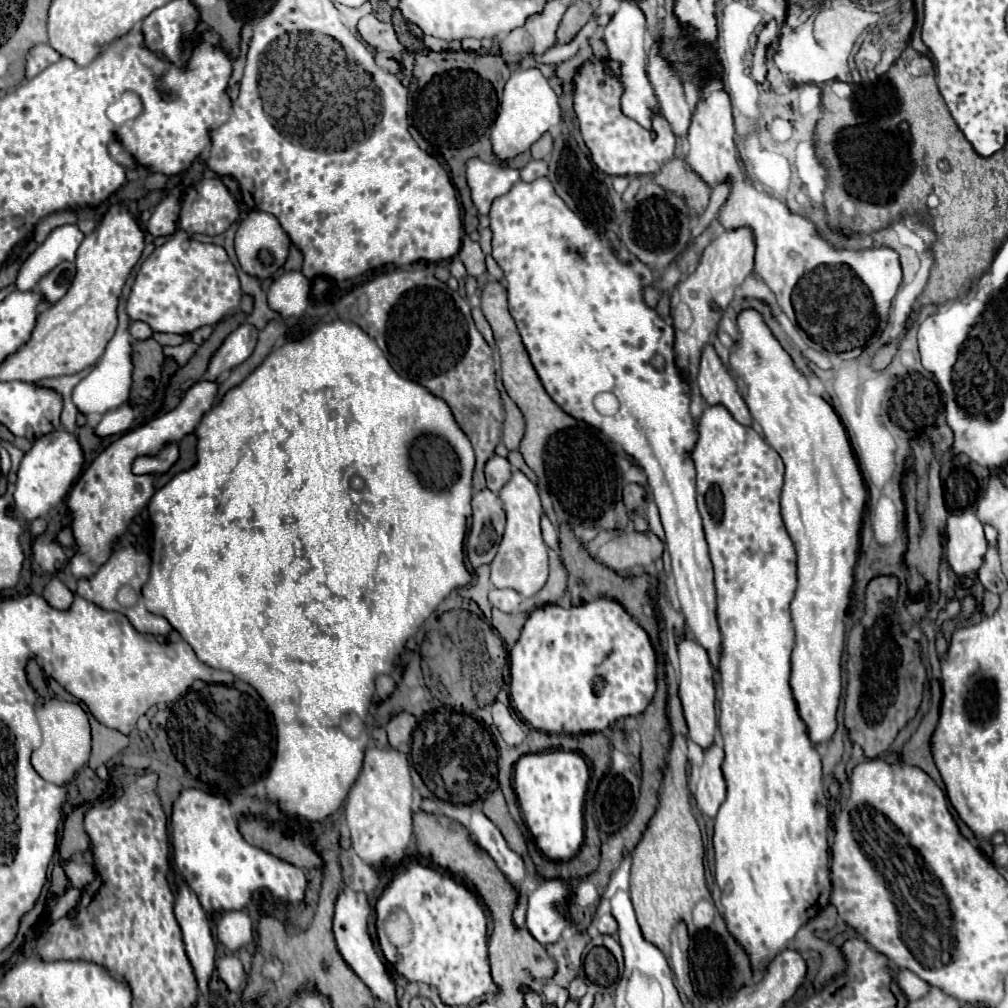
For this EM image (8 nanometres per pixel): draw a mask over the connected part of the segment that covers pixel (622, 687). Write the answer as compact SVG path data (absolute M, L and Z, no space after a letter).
M594 599L592 603L580 603L570 609L562 609L558 605L544 605L530 613L522 627L520 639L510 651L510 695L520 717L528 721L534 729L546 733L600 733L622 717L634 717L644 713L644 707L652 703L656 693L656 663L656 649L652 645L650 635L644 627L640 627L640 623L636 623L636 619L632 619L632 615L628 615L628 611L624 611L624 607L620 607L620 603L612 603L612 599Z

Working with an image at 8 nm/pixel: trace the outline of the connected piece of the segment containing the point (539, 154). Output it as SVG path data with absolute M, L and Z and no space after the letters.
M544 133L534 145L532 145L532 157L534 159L546 159L552 151L552 135Z

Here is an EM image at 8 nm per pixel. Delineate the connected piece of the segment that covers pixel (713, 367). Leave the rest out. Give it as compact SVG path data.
M706 345L702 351L698 387L700 387L702 397L710 405L724 405L738 423L752 425L750 411L748 411L742 395L738 393L734 377L724 367L724 363L720 361L720 357L716 355L712 345Z

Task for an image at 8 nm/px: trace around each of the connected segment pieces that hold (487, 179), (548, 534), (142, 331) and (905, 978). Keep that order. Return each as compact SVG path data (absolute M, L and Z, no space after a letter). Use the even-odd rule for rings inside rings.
M470 159L466 165L466 177L478 212L488 215L492 201L500 195L506 195L514 183L520 181L520 171L496 167L496 163L484 163L480 159Z
M544 515L542 517L542 537L544 542L550 549L554 549L554 551L558 551L559 543L558 543L558 531L555 529L552 523L550 523L550 519Z
M134 321L134 323L130 325L130 335L132 335L136 341L146 341L146 339L152 337L152 329L150 329L146 323L142 323L142 321Z
M906 969L898 971L896 981L898 981L900 989L904 991L904 995L906 995L910 1001L912 1001L912 999L920 999L920 997L926 995L928 989L930 989L928 983L924 983L920 977L916 977L912 971L906 971Z

